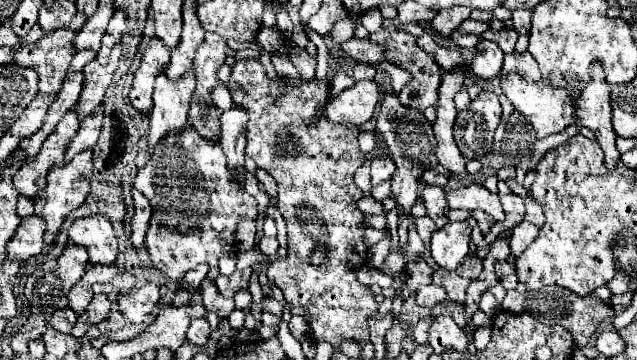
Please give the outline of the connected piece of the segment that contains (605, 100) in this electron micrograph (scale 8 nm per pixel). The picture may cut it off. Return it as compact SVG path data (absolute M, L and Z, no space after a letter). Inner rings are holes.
M595 61L589 69L589 75L591 75L591 81L587 83L583 95L579 101L575 101L575 113L579 117L579 123L589 127L603 153L605 153L605 165L607 167L613 167L617 165L617 159L619 159L619 151L615 147L615 131L613 131L613 125L611 125L611 117L613 117L613 109L611 109L611 89L605 81L605 73L603 73L603 67L599 61Z

